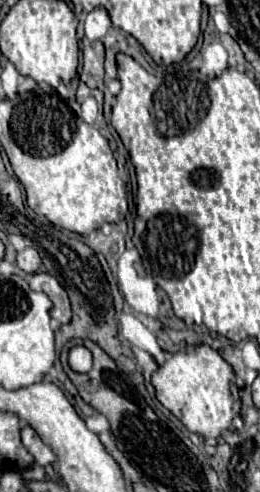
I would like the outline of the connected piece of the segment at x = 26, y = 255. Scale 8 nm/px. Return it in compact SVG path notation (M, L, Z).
M25 248L25 250L17 252L17 266L27 274L37 272L39 266L41 266L41 258L39 258L37 250L35 248Z

